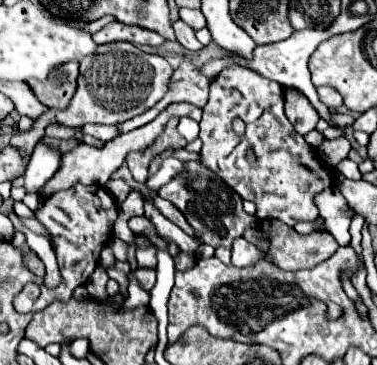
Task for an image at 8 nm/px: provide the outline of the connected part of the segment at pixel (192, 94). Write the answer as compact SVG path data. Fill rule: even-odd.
M184 61L174 71L166 95L152 109L148 109L146 113L142 113L130 121L124 121L122 125L116 125L116 127L118 127L118 131L132 131L136 127L142 127L142 125L150 123L150 119L154 119L160 111L164 111L170 103L186 101L190 105L204 107L208 101L208 85L210 85L210 81L204 75L200 75L198 69L190 61Z

